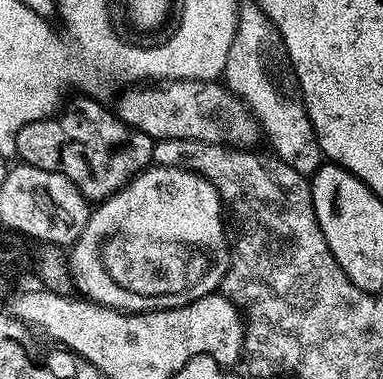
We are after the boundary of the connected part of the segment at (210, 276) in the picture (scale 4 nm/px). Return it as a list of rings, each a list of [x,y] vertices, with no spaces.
[[[175,165],[146,168],[125,188],[100,202],[90,212],[87,227],[71,246],[71,275],[75,283],[85,283],[80,292],[93,291],[93,271],[97,273],[95,295],[103,297],[105,293],[111,297],[111,287],[105,289],[107,277],[131,295],[143,299],[177,297],[181,306],[218,292],[231,260],[231,245],[225,242],[227,225],[222,220],[215,227],[215,217],[223,215],[203,215],[211,219],[211,233],[201,225],[193,225],[199,223],[195,215],[193,219],[189,215],[189,201],[195,201],[189,197],[195,197],[195,191],[201,191],[201,209],[223,209],[215,207],[213,197],[217,188],[207,178]]]

